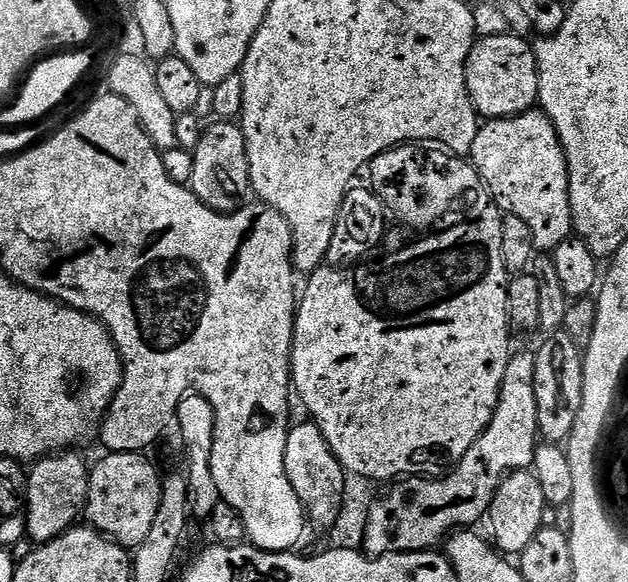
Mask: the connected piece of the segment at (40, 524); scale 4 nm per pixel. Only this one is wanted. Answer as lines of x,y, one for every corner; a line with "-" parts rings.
58,455
31,464
26,479
26,536
35,546
47,545
75,528
86,512
91,466
82,457

